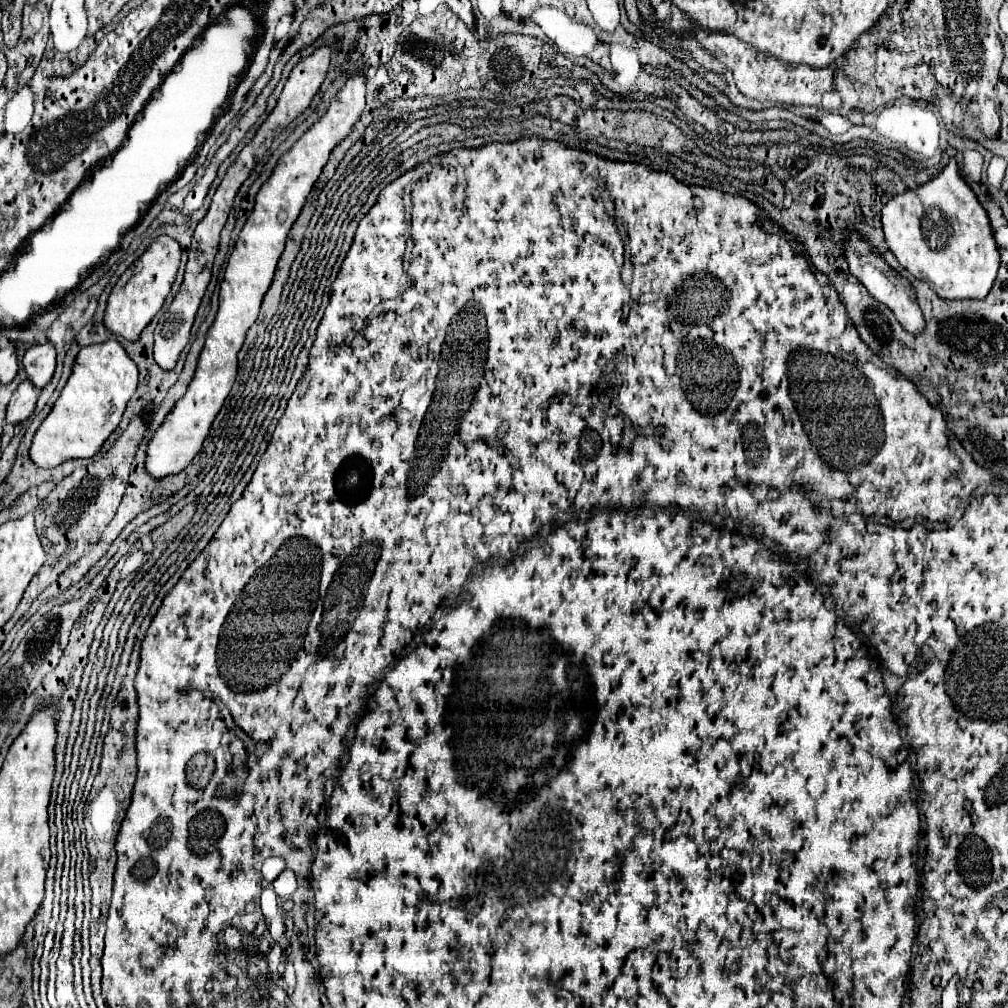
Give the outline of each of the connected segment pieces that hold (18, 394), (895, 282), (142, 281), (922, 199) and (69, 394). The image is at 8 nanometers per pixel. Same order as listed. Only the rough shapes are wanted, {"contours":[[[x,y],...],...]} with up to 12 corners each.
{"contours":[[[29,382],[13,392],[7,422],[21,424],[33,410],[39,390]],[[855,236],[845,246],[851,274],[903,330],[925,320],[907,278]],[[159,236],[117,280],[105,328],[129,342],[165,304],[179,242]],[[957,162],[891,198],[889,250],[945,300],[983,300],[999,248]],[[117,340],[81,348],[33,438],[55,468],[119,426],[137,366]]]}

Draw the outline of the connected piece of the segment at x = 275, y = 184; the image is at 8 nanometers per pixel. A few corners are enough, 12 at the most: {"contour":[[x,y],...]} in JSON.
{"contour":[[351,78],[261,186],[229,256],[195,376],[147,446],[153,478],[201,450],[237,354],[329,154],[353,132]]}

